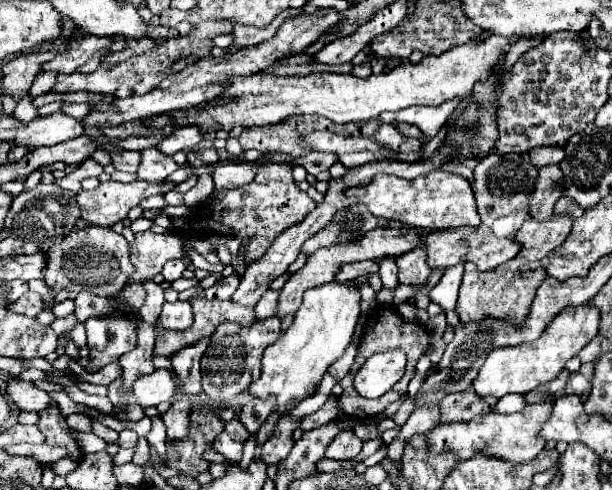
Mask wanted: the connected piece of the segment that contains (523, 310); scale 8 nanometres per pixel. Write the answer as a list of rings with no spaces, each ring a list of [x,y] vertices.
[[[464,264],[464,278],[460,284],[460,294],[458,294],[458,302],[456,302],[456,312],[462,324],[468,322],[480,322],[482,318],[490,316],[490,318],[500,318],[504,322],[514,324],[516,328],[520,328],[530,312],[534,294],[538,290],[538,286],[542,284],[542,270],[536,270],[534,274],[518,274],[518,270],[508,270],[506,264],[498,266],[498,270],[488,270],[488,272],[480,272],[474,270],[474,266]]]

